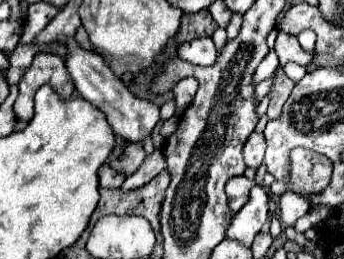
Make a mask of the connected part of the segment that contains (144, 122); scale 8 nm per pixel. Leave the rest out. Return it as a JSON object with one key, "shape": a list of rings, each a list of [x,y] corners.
{"shape":[[[75,37],[65,39],[63,45],[67,47],[67,57],[65,57],[65,67],[75,83],[75,91],[91,101],[93,105],[97,105],[109,119],[109,125],[113,127],[115,135],[123,137],[129,143],[141,143],[145,153],[153,153],[153,141],[151,141],[151,131],[153,127],[159,123],[159,107],[147,99],[139,99],[135,97],[115,75],[113,71],[107,67],[107,63],[103,61],[101,55],[97,55],[95,51],[87,51],[83,49]]]}

